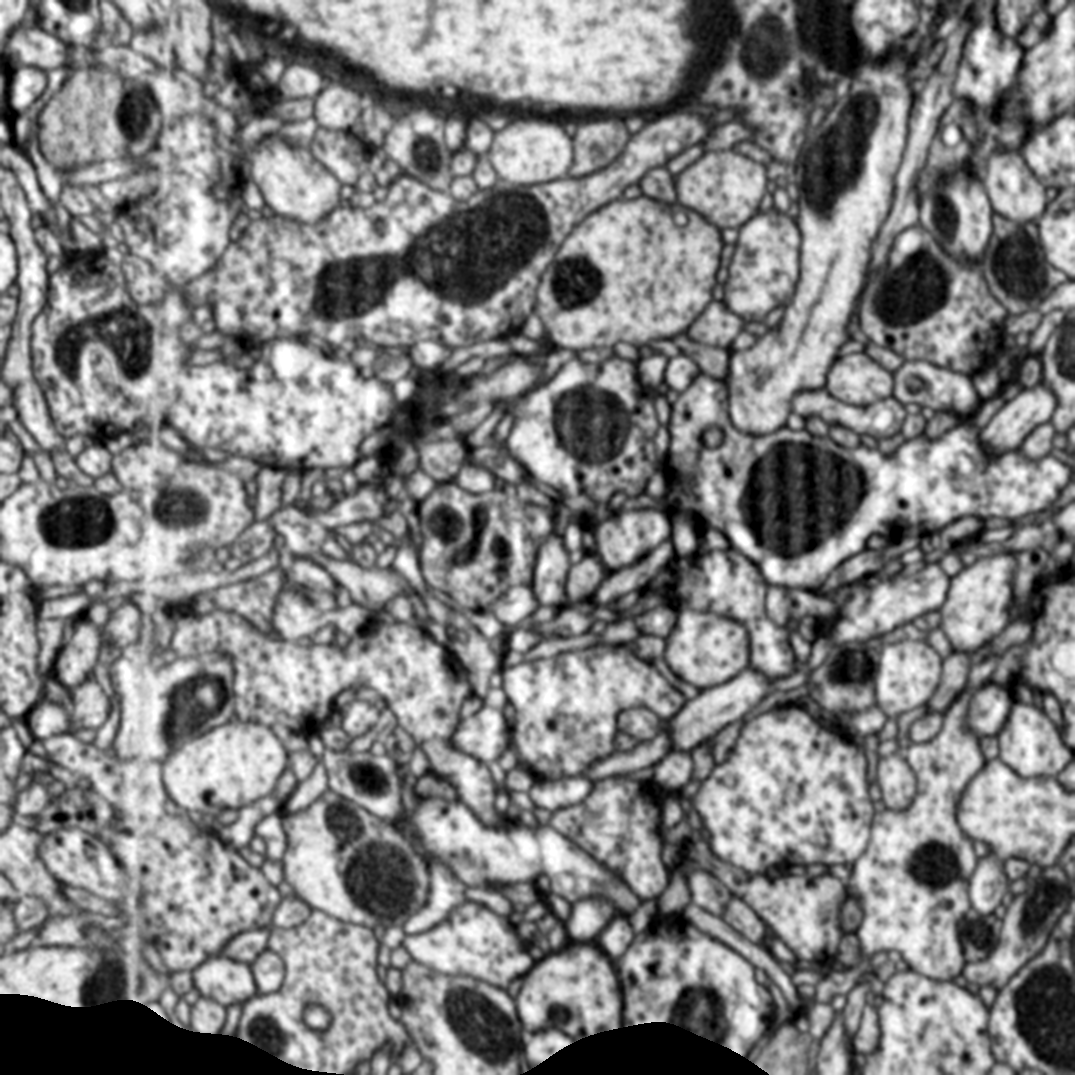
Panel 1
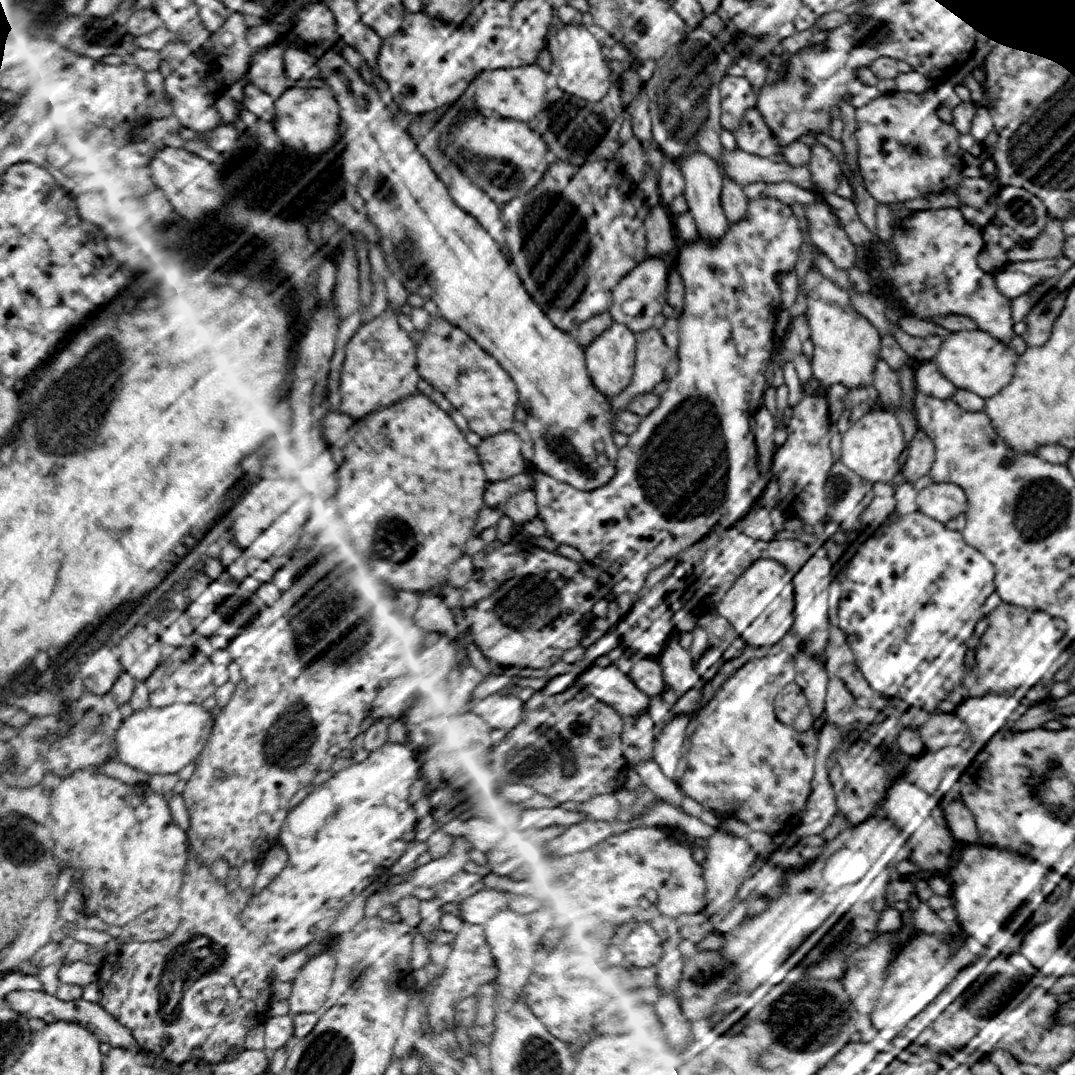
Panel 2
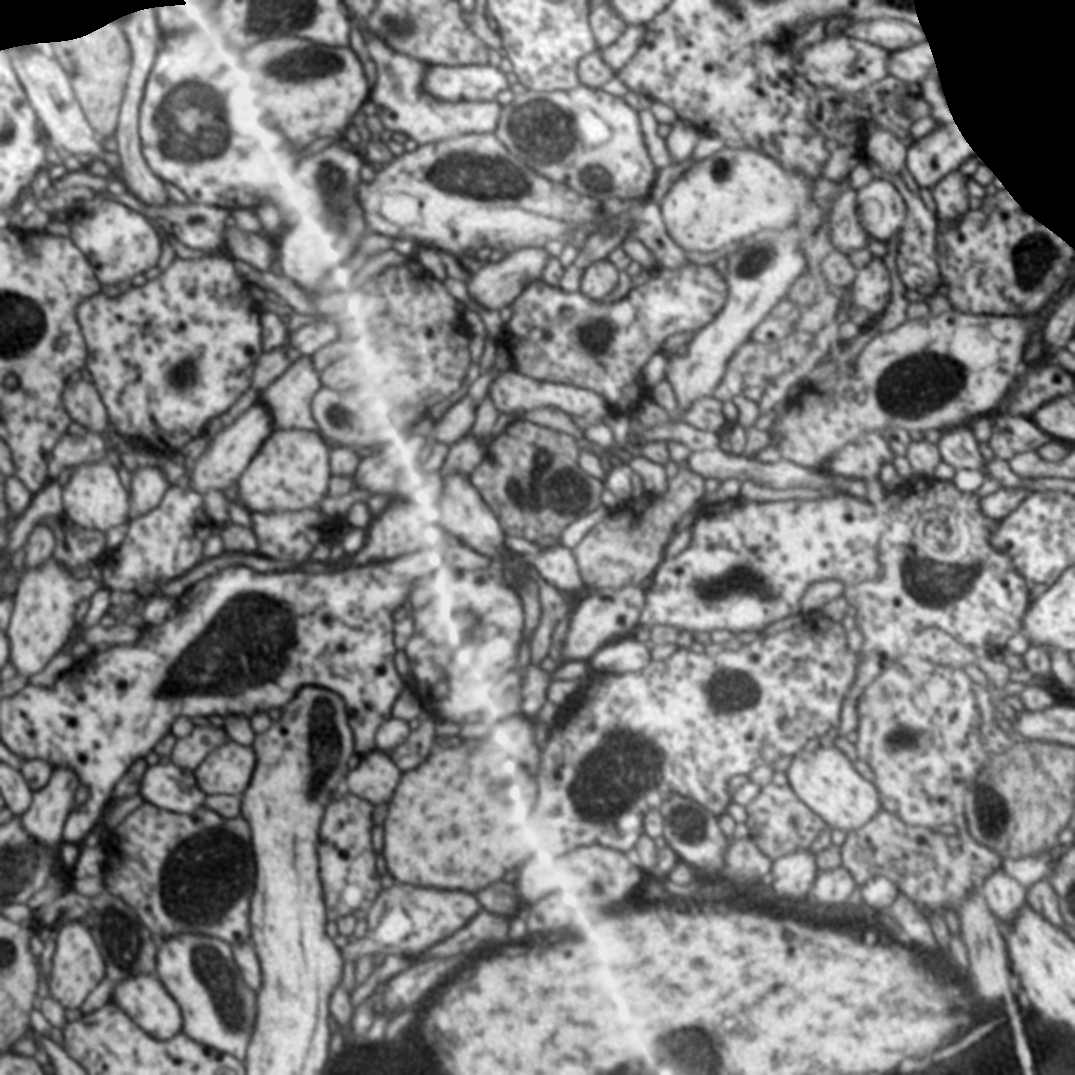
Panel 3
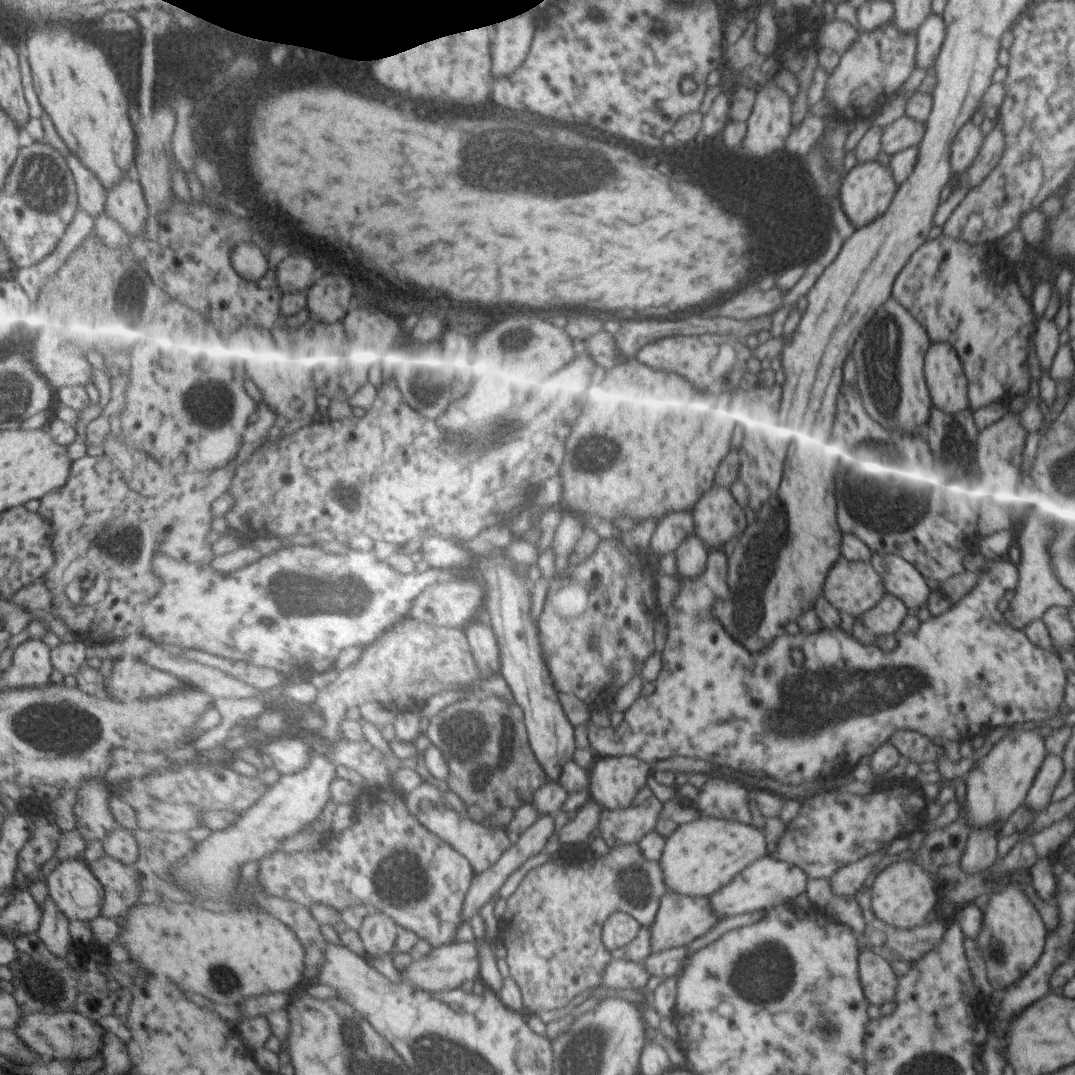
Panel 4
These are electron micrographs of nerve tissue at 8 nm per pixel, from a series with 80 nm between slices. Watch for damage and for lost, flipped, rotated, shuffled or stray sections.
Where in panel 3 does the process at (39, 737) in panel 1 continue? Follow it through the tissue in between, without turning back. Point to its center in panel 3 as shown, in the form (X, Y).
(882, 208)

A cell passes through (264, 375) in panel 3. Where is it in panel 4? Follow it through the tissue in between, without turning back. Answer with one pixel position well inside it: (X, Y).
(667, 964)

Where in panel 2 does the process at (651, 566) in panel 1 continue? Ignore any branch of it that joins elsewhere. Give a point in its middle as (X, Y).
(676, 660)

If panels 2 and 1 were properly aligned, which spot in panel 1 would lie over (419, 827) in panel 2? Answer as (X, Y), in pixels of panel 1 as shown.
(337, 465)

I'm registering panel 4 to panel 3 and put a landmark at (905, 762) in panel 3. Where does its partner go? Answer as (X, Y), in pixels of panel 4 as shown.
(213, 380)

